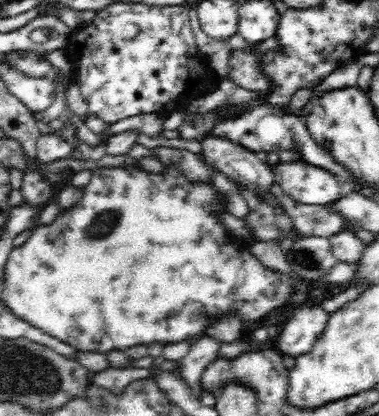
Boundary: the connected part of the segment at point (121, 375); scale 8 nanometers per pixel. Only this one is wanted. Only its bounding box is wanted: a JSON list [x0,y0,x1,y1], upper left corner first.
[90,366,154,395]

